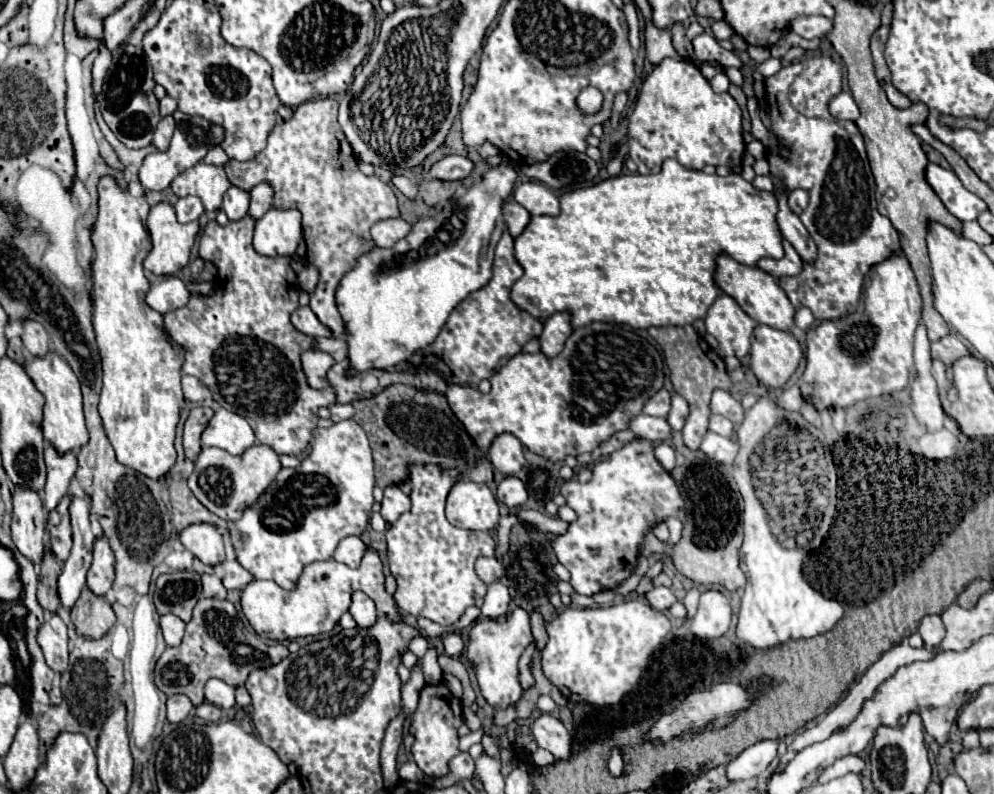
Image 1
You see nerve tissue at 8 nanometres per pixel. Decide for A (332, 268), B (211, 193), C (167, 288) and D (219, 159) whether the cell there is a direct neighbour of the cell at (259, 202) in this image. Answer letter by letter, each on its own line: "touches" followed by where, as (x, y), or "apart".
A: touches (271, 185)
B: apart
C: apart
D: apart

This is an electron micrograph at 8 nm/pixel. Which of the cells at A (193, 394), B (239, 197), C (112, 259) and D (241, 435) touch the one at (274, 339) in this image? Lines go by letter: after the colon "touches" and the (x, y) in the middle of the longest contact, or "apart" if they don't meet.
A: touches (198, 378)
B: touches (239, 218)
C: touches (173, 342)
D: touches (234, 412)

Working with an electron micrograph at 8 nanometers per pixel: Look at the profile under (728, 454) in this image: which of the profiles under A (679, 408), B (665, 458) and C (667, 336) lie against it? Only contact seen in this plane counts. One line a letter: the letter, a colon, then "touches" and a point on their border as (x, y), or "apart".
A: apart
B: apart
C: touches (702, 439)

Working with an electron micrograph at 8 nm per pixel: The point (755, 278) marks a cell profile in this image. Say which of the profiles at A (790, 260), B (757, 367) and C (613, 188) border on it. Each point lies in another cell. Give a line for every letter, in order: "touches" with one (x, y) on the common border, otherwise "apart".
A: touches (766, 271)
B: touches (775, 327)
C: touches (733, 259)

